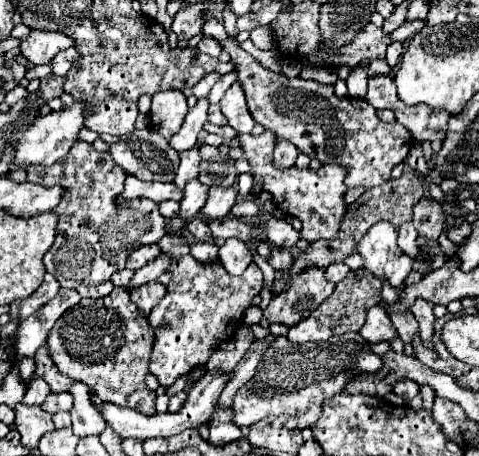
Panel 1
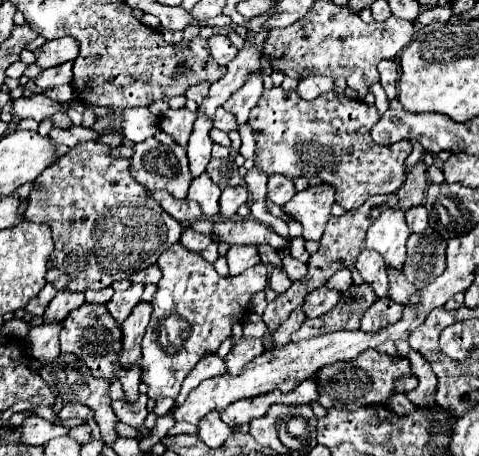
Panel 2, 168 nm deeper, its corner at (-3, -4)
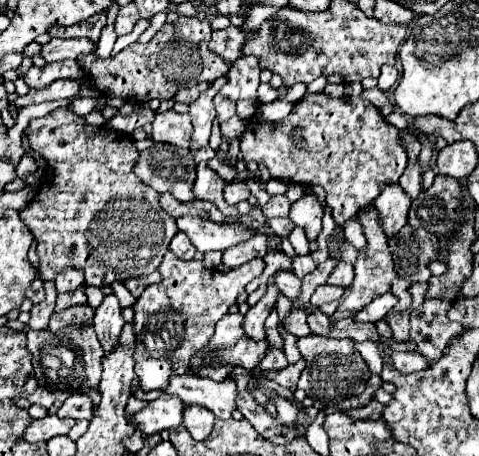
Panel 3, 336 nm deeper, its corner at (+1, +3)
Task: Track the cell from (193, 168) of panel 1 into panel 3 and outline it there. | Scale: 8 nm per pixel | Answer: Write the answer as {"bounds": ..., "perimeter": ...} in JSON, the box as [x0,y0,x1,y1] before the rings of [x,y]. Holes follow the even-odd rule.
{"bounds":[189,75,227,149],"perimeter":[[[227,75],[219,77],[217,81],[213,81],[209,85],[209,89],[205,93],[201,93],[201,97],[191,103],[189,107],[189,115],[193,117],[193,141],[191,141],[191,149],[201,149],[209,145],[209,135],[211,135],[211,125],[215,119],[215,107],[213,107],[213,97],[219,93],[219,89],[225,85]]]}

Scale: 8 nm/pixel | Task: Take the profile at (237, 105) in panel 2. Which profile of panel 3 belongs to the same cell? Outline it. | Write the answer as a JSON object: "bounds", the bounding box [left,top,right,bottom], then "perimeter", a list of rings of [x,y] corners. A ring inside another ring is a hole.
{"bounds":[221,55,261,101],"perimeter":[[[251,55],[251,57],[237,59],[229,69],[229,75],[227,75],[229,81],[225,83],[221,93],[231,101],[255,97],[259,87],[259,73],[261,73],[261,67],[257,57]]]}

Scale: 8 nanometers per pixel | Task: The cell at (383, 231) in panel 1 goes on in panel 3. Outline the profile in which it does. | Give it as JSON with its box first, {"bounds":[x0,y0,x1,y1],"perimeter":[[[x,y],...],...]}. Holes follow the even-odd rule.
{"bounds":[373,183,411,237],"perimeter":[[[389,183],[381,189],[379,197],[373,201],[381,215],[381,225],[387,237],[393,237],[405,223],[411,207],[409,195],[401,189],[399,183]]]}

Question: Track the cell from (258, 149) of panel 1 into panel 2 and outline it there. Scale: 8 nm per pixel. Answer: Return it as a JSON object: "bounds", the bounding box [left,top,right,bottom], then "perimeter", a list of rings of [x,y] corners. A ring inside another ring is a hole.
{"bounds":[283,184,335,242],"perimeter":[[[331,184],[309,186],[297,192],[283,210],[303,226],[303,238],[319,242],[327,220],[331,218],[331,206],[335,204],[335,192]]]}

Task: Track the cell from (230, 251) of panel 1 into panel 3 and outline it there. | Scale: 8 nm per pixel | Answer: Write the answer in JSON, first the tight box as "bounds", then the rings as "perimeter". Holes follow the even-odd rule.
{"bounds":[223,233,267,267],"perimeter":[[[257,233],[257,237],[251,237],[249,241],[243,241],[241,245],[223,251],[223,263],[227,267],[239,267],[255,257],[265,257],[265,253],[267,253],[267,235]]]}

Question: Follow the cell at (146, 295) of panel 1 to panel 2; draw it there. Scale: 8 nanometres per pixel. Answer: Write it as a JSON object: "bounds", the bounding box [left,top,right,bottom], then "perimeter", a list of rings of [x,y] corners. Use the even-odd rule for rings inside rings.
{"bounds":[121,302,151,366],"perimeter":[[[139,302],[137,308],[129,314],[129,320],[123,324],[123,352],[121,352],[121,366],[131,366],[141,360],[141,340],[151,320],[151,302]]]}

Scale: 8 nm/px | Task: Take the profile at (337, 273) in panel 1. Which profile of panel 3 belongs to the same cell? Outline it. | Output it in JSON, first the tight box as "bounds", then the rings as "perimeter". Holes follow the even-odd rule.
{"bounds":[327,261,353,287],"perimeter":[[[341,261],[327,279],[329,285],[339,285],[339,287],[349,287],[351,281],[353,281],[353,265],[349,265],[345,261]]]}

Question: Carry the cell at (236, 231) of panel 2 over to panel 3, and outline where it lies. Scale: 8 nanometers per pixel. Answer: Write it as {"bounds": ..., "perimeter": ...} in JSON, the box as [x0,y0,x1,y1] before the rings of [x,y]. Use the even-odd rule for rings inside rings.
{"bounds":[175,215,255,253],"perimeter":[[[191,215],[179,217],[175,223],[177,223],[177,229],[181,233],[185,233],[191,239],[193,247],[201,253],[225,251],[255,235],[253,229],[249,229],[247,225],[241,225],[241,223],[217,225],[217,223],[203,221],[203,219],[191,217]]]}

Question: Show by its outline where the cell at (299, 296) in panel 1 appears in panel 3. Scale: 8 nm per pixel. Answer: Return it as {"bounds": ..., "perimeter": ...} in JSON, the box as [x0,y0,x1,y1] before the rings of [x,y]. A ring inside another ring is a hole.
{"bounds":[311,283,345,307],"perimeter":[[[327,283],[327,285],[319,285],[319,287],[315,289],[313,297],[311,297],[311,303],[317,305],[317,307],[321,307],[323,303],[329,303],[329,301],[339,299],[339,297],[343,295],[343,291],[345,291],[345,289],[335,287],[335,285],[329,285],[329,283]]]}

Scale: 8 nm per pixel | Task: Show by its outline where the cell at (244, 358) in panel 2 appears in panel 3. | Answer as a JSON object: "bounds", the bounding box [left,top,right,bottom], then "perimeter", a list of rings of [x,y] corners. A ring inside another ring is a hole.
{"bounds":[243,283,279,341],"perimeter":[[[271,283],[265,291],[265,295],[259,299],[259,303],[255,307],[251,307],[245,315],[245,323],[243,323],[243,329],[245,329],[245,335],[255,339],[255,341],[261,341],[265,339],[265,319],[269,317],[271,309],[277,307],[277,297],[279,297],[279,289],[275,283]]]}

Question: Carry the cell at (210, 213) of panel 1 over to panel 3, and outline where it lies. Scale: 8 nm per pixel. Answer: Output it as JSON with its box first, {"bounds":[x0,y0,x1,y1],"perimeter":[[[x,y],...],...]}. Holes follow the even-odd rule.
{"bounds":[225,181,251,205],"perimeter":[[[243,181],[227,183],[227,187],[225,187],[225,201],[231,205],[237,205],[239,201],[249,199],[249,195],[251,195],[251,191],[249,191],[247,183],[243,183]]]}

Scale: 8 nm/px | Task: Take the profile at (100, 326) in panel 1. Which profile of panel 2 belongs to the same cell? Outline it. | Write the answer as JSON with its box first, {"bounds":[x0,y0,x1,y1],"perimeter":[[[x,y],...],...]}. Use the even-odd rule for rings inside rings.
{"bounds":[59,302,143,402],"perimeter":[[[85,302],[81,308],[73,310],[63,322],[59,340],[61,340],[63,354],[75,354],[79,360],[85,360],[85,366],[97,378],[105,378],[109,382],[119,380],[123,386],[123,392],[125,392],[125,400],[137,402],[139,384],[143,382],[141,380],[141,366],[133,364],[133,368],[121,368],[121,364],[117,364],[117,356],[121,352],[121,324],[117,324],[109,316],[109,310],[105,304],[87,304]]]}

